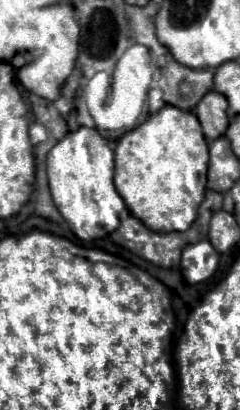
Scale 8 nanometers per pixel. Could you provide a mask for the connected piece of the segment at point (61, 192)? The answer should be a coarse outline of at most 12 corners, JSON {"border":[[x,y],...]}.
{"border":[[97,129],[47,155],[53,201],[81,241],[117,229],[125,209],[113,151]]}

